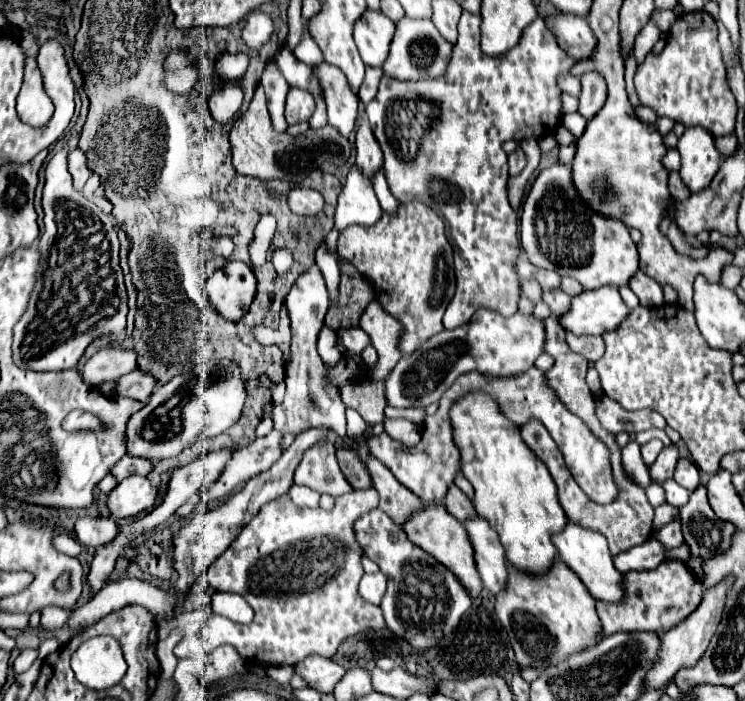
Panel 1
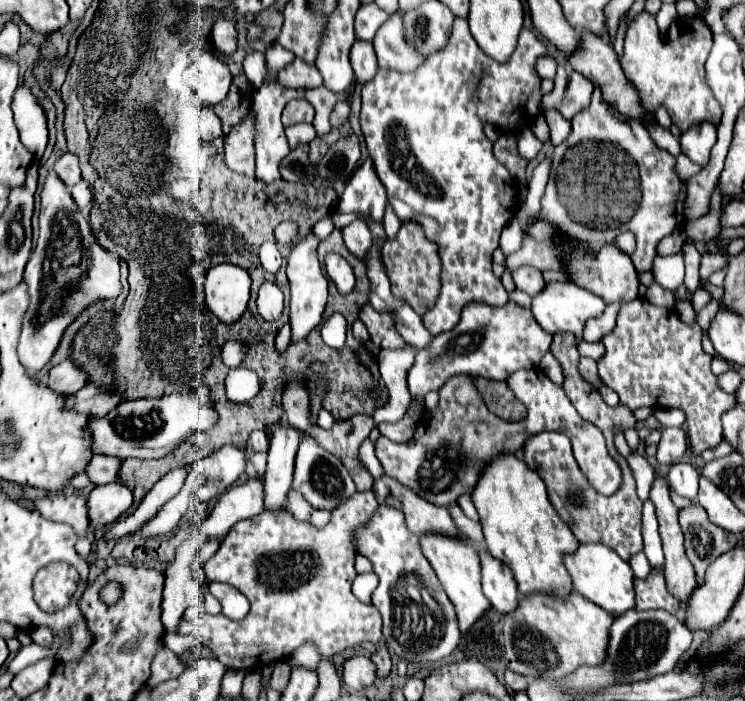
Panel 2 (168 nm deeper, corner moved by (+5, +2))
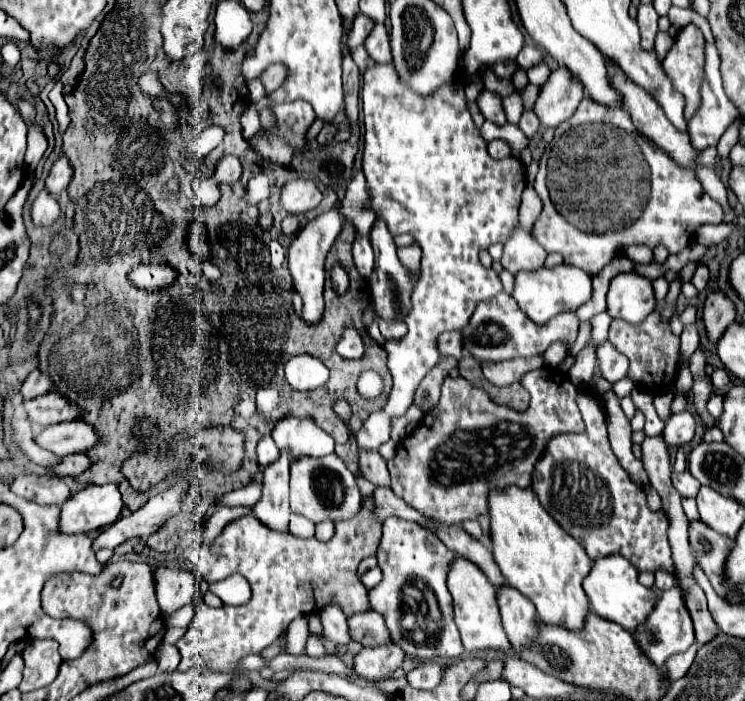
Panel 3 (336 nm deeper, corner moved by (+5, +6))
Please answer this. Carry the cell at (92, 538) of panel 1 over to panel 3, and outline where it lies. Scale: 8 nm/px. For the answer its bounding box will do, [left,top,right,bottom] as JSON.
[11,474,71,506]

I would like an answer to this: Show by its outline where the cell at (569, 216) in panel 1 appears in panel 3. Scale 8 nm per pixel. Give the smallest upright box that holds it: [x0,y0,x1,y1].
[607,272,655,322]

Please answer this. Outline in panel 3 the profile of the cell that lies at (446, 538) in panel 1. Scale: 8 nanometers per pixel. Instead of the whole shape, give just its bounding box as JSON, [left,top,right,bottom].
[447,556,511,652]

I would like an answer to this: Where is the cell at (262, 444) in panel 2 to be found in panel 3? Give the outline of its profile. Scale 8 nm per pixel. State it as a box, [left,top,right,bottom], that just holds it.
[257,436,279,468]

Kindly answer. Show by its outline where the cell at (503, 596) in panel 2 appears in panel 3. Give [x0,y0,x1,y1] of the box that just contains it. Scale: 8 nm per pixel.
[497,584,537,652]

